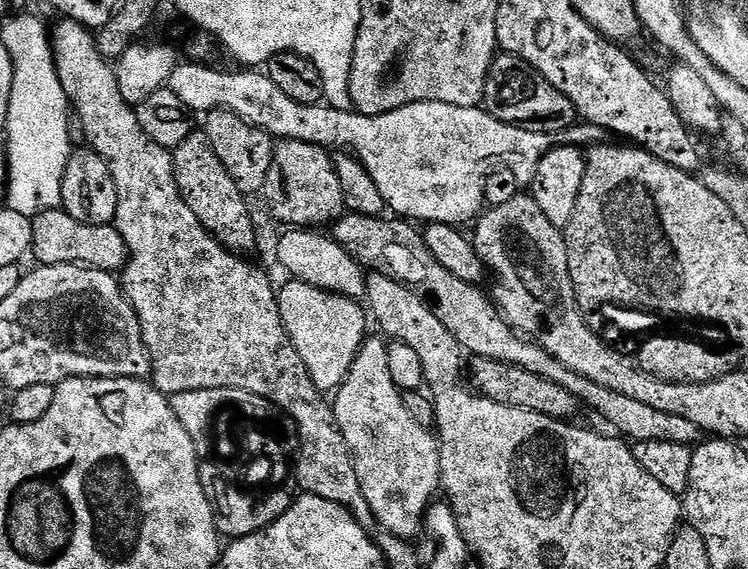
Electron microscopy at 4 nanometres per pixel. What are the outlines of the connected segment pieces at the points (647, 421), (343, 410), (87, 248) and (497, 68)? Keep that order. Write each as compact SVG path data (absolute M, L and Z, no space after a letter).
M348 212L331 225L330 235L365 269L399 280L411 292L415 292L428 304L428 309L436 315L438 322L442 322L442 326L446 326L446 330L454 334L465 353L522 366L522 370L530 370L530 374L538 374L540 378L558 382L558 386L570 390L570 394L574 394L585 409L593 408L606 423L617 428L615 431L621 437L629 441L658 440L689 446L701 443L701 428L689 419L682 418L679 414L670 414L666 410L654 410L654 406L645 406L635 398L626 398L626 394L606 390L606 386L600 386L598 382L592 382L590 378L584 378L582 374L570 370L562 362L558 362L558 358L521 336L504 321L493 297L489 293L487 296L483 287L462 282L462 278L454 278L454 274L450 274L450 270L446 270L446 266L442 266L442 262L438 262L438 258L430 254L424 244L423 235L419 231L415 232L412 229L415 227L407 219L388 219L384 216L363 216L357 212Z
M365 339L348 377L335 389L336 404L334 400L331 410L375 523L380 523L385 533L412 542L424 531L424 515L433 503L432 495L442 488L440 442L412 417L401 388L390 378L388 344L380 340Z
M63 207L37 212L31 217L32 247L30 256L40 266L58 266L59 264L83 264L85 268L97 268L103 272L119 273L128 263L128 251L122 234L112 224L90 226L70 218Z
M500 54L488 69L486 104L492 116L519 128L530 128L549 134L577 123L578 113L570 98L562 94L536 68L531 68L520 56Z

